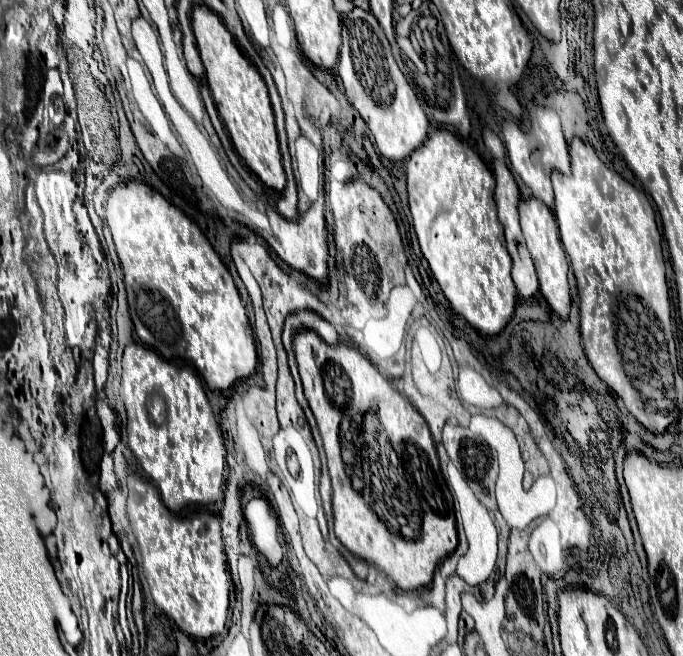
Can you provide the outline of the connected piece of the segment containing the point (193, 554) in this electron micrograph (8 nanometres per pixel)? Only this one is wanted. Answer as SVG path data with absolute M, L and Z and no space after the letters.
M129 475L127 485L127 515L143 555L143 569L155 605L191 637L209 639L219 635L225 629L229 611L229 577L219 519L211 513L179 519L163 505L153 483Z

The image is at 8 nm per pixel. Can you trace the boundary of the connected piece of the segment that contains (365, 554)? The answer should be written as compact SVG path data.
M325 435L325 437L327 437L327 441L323 441L325 443L323 447L327 453L327 467L329 467L329 475L331 475L331 483L333 483L333 513L335 513L337 539L353 555L365 559L367 563L373 563L383 573L387 573L401 589L409 591L409 589L419 589L419 587L429 585L433 581L433 573L435 573L441 557L445 559L457 547L455 529L453 529L453 537L451 537L451 529L449 531L445 531L443 527L435 529L433 527L435 519L425 517L423 531L417 539L405 539L401 535L393 535L385 527L385 523L381 523L377 513L365 503L363 495L359 491L355 491L353 485L349 483L349 477L345 473L345 463L341 461L341 447L337 445L337 435Z

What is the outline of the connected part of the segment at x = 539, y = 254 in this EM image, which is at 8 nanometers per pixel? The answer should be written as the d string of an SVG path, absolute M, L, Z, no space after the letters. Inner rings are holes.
M529 197L523 199L519 203L519 215L521 215L521 229L527 241L527 247L531 251L537 275L539 275L539 289L543 293L543 297L547 299L547 303L551 305L551 309L561 317L567 319L569 315L569 305L571 305L571 295L569 295L569 281L567 281L567 271L569 271L569 263L561 245L561 237L559 237L559 229L557 229L557 221L551 213L551 209L547 205L543 205L543 201L539 201L537 197Z

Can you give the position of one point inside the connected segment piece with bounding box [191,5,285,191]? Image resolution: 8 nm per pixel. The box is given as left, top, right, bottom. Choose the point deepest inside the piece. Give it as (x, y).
(241, 96)

